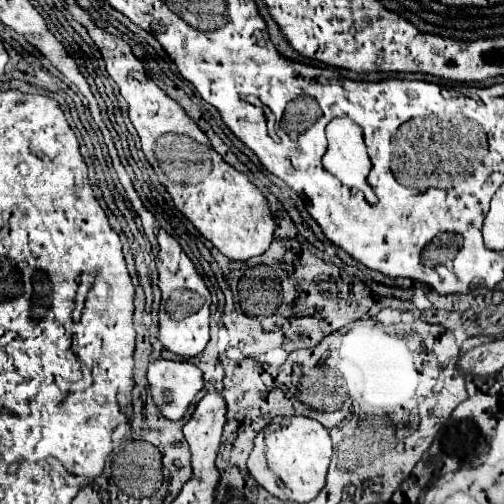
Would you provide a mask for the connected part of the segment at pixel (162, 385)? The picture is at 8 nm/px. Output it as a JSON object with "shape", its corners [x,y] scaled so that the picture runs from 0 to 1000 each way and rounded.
{"shape":[[[317,712],[294,728],[302,788],[325,827],[349,835],[365,827],[389,780],[405,768],[405,740],[377,716]]]}

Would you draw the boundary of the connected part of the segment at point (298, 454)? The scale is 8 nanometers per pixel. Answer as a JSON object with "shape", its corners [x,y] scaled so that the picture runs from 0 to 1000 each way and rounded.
{"shape":[[[603,823],[560,827],[528,843],[504,871],[504,891],[492,907],[492,935],[504,954],[536,982],[560,994],[607,998],[619,994],[643,966],[647,935],[659,907],[659,871],[643,843]]]}

